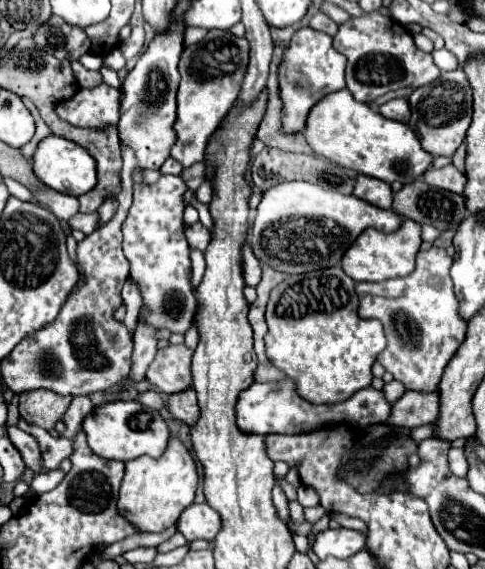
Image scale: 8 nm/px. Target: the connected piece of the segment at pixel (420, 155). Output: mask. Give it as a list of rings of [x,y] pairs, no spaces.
[[[345,88],[323,96],[309,110],[309,116],[307,116],[307,124],[305,124],[305,132],[303,134],[305,134],[309,146],[313,148],[315,154],[321,154],[327,160],[331,160],[331,162],[335,162],[335,164],[339,164],[343,168],[355,170],[355,172],[365,174],[365,176],[371,176],[371,178],[379,178],[383,182],[399,180],[401,184],[409,184],[409,182],[421,178],[421,174],[433,162],[433,156],[421,148],[417,134],[407,124],[401,124],[401,122],[393,122],[393,120],[383,118],[377,110],[369,108],[367,104],[357,102]]]

